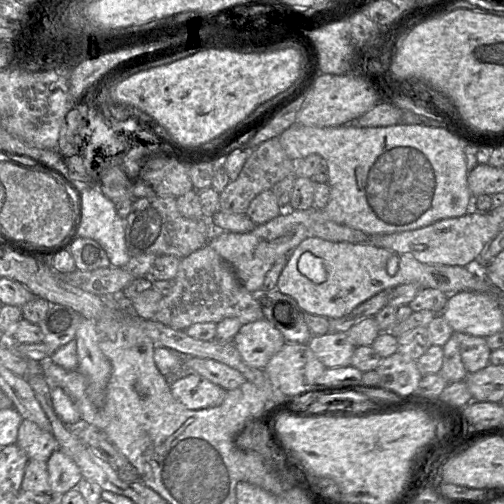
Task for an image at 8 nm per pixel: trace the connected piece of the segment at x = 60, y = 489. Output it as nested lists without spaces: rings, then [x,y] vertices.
[[[59,449],[52,452],[47,460],[49,493],[55,498],[75,489],[83,478],[75,462]]]

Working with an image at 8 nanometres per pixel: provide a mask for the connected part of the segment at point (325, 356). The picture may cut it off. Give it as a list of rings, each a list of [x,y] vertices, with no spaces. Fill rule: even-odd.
[[[344,332],[312,336],[308,346],[326,368],[349,366],[356,348]]]

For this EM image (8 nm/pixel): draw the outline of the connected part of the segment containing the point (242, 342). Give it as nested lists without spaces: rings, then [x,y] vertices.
[[[265,319],[242,325],[234,342],[243,361],[258,369],[264,369],[287,343],[281,333]]]

